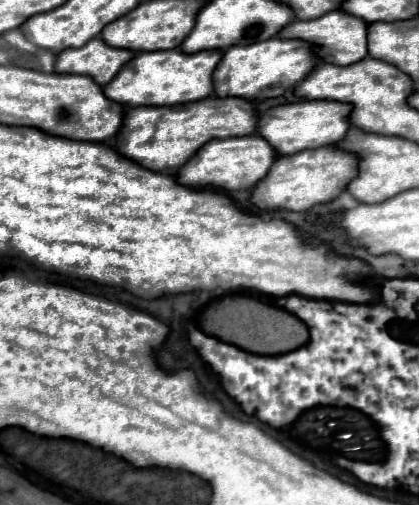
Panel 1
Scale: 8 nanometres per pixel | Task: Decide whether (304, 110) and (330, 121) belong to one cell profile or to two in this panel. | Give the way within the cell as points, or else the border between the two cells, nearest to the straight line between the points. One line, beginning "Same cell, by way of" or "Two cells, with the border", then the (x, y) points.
Same cell, by way of (326, 119)

